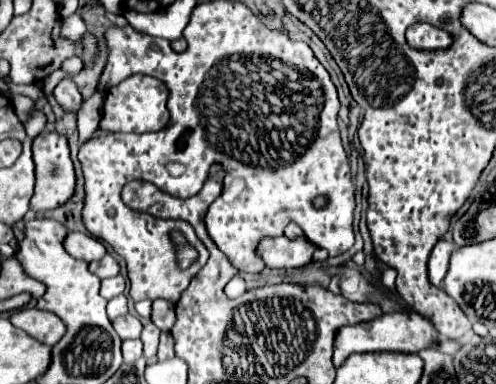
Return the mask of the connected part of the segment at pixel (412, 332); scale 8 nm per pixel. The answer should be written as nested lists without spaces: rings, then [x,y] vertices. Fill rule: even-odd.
[[[414,309],[406,311],[394,311],[394,315],[380,315],[374,321],[368,323],[358,323],[356,325],[344,326],[338,331],[334,339],[332,361],[335,368],[355,352],[381,352],[381,351],[402,351],[402,353],[418,353],[422,349],[434,347],[438,343],[438,331],[432,325],[432,321],[424,315],[420,315]],[[356,337],[356,339],[352,339]]]

